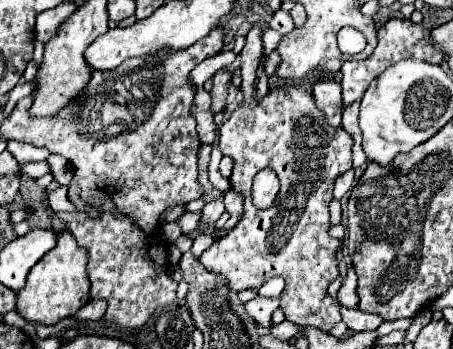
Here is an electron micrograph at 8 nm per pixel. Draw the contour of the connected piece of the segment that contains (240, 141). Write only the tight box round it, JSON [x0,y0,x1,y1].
[199,24,353,332]

